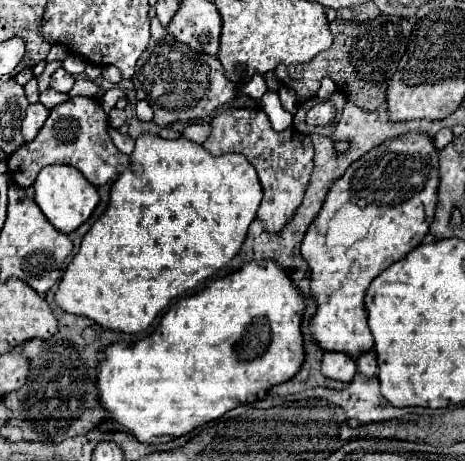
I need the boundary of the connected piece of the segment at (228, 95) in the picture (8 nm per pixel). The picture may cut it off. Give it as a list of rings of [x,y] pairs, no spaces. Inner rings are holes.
[[[158,19],[150,25],[150,43],[136,63],[132,79],[138,99],[144,99],[154,109],[154,121],[158,125],[170,125],[174,121],[198,121],[210,117],[218,107],[236,97],[236,85],[226,79],[222,63],[216,57],[196,53],[190,47],[172,39]]]

